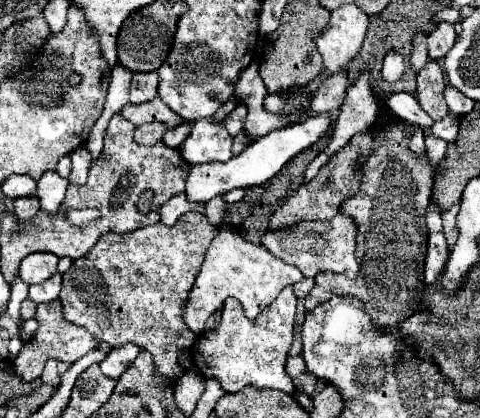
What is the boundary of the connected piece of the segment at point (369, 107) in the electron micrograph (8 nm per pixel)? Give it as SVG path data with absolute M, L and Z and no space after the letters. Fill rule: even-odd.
M364 70L358 82L354 82L348 88L348 94L344 98L344 104L340 108L340 116L334 128L332 142L310 162L304 176L304 184L310 182L318 174L318 170L330 160L330 156L338 152L354 134L366 132L376 122L376 116L378 116L378 104L370 90L370 70Z

